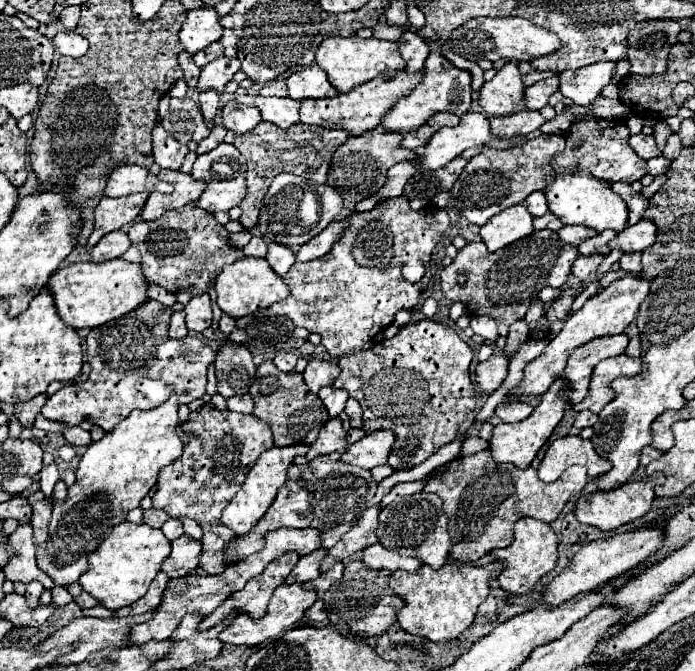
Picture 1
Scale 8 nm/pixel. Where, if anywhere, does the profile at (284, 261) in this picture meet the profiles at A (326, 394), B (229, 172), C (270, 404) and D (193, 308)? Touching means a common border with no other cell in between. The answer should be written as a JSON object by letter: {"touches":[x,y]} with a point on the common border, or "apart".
{"A":"apart","B":"apart","C":"apart","D":"apart"}

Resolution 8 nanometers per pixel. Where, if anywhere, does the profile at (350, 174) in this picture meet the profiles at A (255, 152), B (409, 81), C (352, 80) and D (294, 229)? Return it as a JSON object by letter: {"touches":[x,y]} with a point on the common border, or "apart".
{"A":{"touches":[331,159]},"B":{"touches":[364,132]},"C":"apart","D":{"touches":[337,192]}}

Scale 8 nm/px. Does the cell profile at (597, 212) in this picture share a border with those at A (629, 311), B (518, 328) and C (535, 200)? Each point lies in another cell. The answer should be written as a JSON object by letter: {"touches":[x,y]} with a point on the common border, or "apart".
{"A":"apart","B":"apart","C":{"touches":[546,201]}}

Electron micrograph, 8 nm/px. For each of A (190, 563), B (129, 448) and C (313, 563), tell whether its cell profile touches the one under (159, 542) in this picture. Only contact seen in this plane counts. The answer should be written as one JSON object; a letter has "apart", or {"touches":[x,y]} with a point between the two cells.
{"A":{"touches":[166,556]},"B":{"touches":[97,548]},"C":"apart"}

